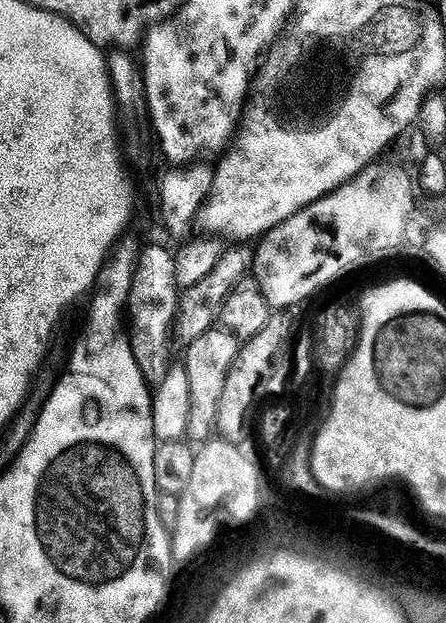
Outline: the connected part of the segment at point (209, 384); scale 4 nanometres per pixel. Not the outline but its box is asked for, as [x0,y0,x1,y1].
[185,329,241,445]

